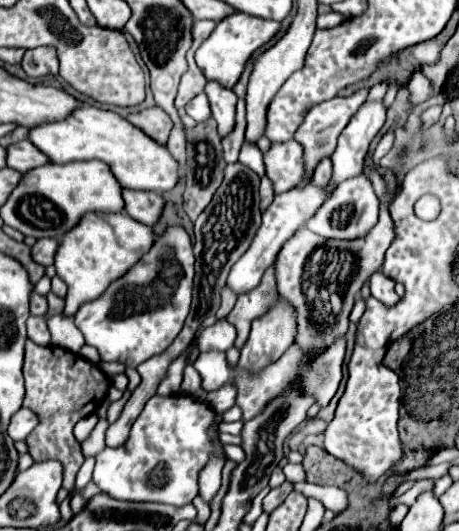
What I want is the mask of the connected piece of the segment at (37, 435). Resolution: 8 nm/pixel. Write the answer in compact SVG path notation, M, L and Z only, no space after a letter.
M26 340L24 354L24 380L26 380L26 396L24 406L36 412L40 424L26 436L28 454L34 462L44 462L48 458L62 462L64 466L64 484L68 492L74 492L74 482L80 466L84 464L84 454L80 444L70 444L72 428L78 420L90 416L96 406L106 398L110 388L110 378L92 362L84 360L80 354L58 346L40 346L32 340Z

